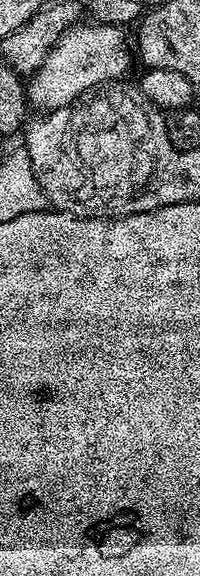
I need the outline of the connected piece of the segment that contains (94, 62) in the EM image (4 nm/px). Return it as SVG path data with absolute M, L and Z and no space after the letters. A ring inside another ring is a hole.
M77 24L71 26L59 40L50 48L46 60L36 69L35 74L31 75L26 82L26 97L29 107L37 111L47 112L57 110L63 106L71 106L81 96L103 87L105 84L111 84L125 77L124 73L134 66L134 54L130 49L130 38L128 38L123 29L119 26L102 26L99 24Z

